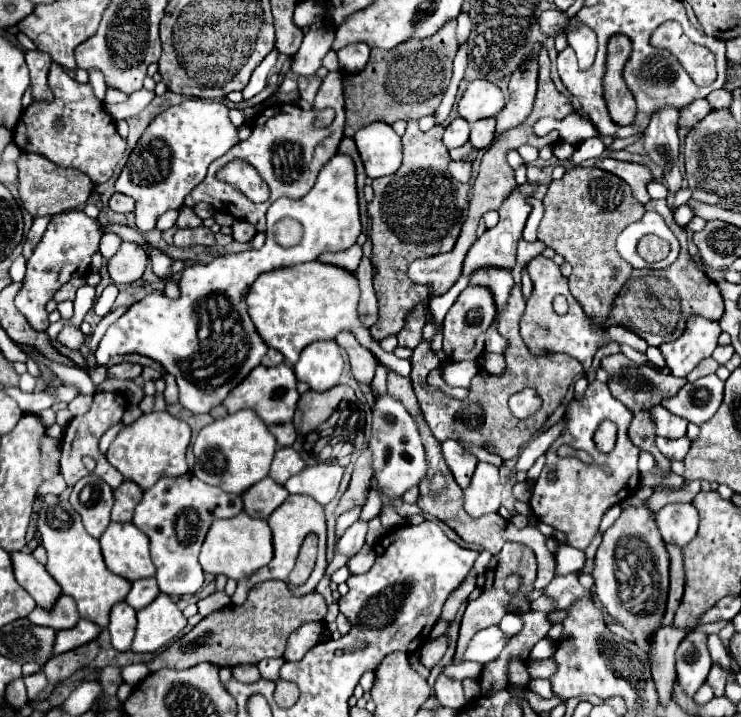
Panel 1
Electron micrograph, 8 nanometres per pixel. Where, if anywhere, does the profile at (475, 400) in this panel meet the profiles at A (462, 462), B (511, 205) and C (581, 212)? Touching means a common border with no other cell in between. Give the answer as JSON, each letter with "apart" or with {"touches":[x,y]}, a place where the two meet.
{"A":{"touches":[447,439]},"B":{"touches":[516,254]},"C":{"touches":[543,242]}}

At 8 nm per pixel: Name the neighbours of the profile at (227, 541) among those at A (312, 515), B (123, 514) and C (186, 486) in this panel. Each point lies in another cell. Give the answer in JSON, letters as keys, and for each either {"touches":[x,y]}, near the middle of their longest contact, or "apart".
{"A":{"touches":[272,556]},"B":"apart","C":{"touches":[218,519]}}

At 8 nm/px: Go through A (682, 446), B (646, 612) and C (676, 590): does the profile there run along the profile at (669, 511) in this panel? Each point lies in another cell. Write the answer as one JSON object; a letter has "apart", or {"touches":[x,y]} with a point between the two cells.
{"A":"apart","B":{"touches":[658,530]},"C":{"touches":[674,545]}}

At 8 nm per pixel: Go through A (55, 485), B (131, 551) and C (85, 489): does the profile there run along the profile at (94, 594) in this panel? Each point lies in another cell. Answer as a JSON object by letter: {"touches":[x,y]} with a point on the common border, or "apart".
{"A":{"touches":[52,493]},"B":{"touches":[107,567]},"C":{"touches":[81,520]}}

